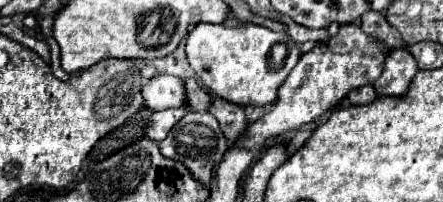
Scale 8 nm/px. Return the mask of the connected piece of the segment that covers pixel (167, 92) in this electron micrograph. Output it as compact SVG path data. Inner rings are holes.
M156 75L142 87L144 103L152 111L162 109L188 109L188 99L184 93L184 79L172 75Z

